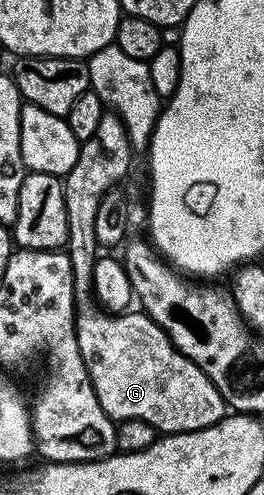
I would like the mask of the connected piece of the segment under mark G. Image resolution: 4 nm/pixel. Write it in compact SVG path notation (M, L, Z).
M107 111L103 119L99 119L99 127L95 127L95 135L81 142L79 159L75 159L75 167L65 174L65 202L67 203L67 252L71 259L73 272L73 300L75 302L75 320L77 323L77 342L83 355L83 363L89 372L91 383L95 387L95 395L99 399L99 407L114 422L142 421L156 429L158 434L186 433L199 431L203 427L211 427L216 421L226 416L227 406L215 383L207 379L207 375L191 359L187 359L169 341L169 336L154 323L144 312L106 311L99 307L93 295L93 272L99 256L99 246L95 239L95 211L99 208L99 199L107 195L111 188L120 186L121 180L129 173L129 160L135 157L134 150L129 148L129 136L125 124L112 111Z

